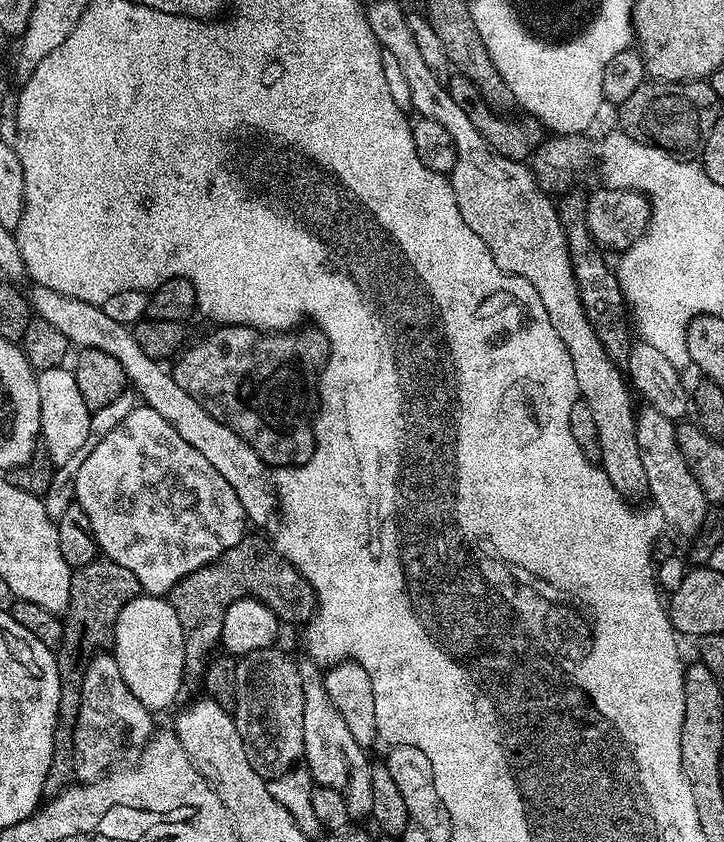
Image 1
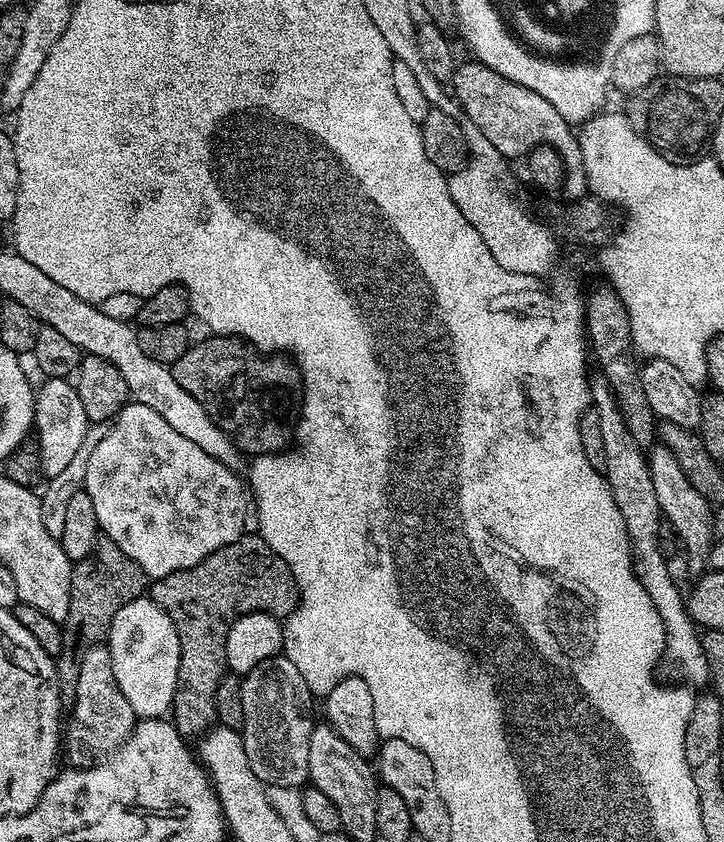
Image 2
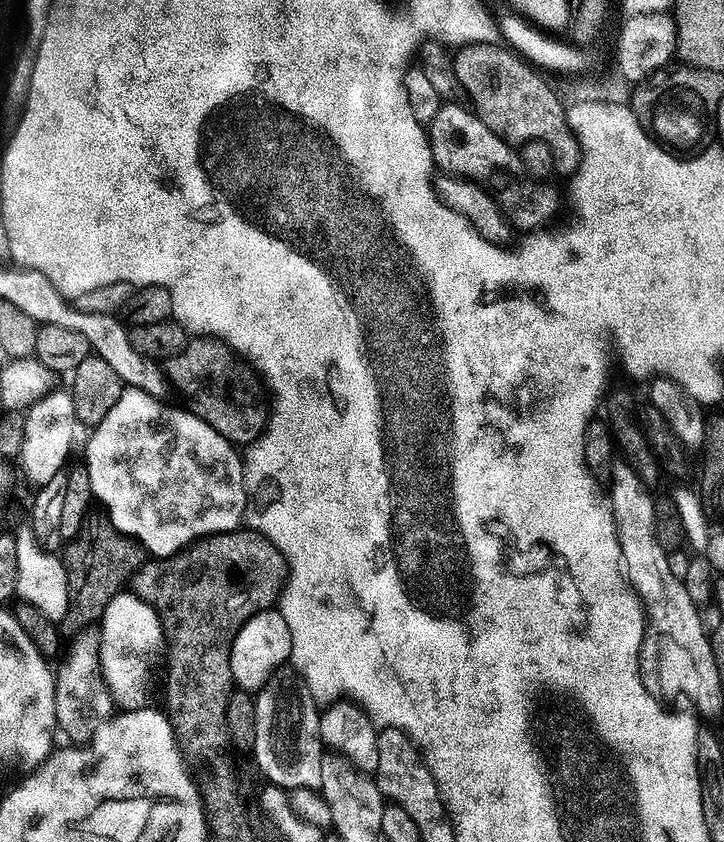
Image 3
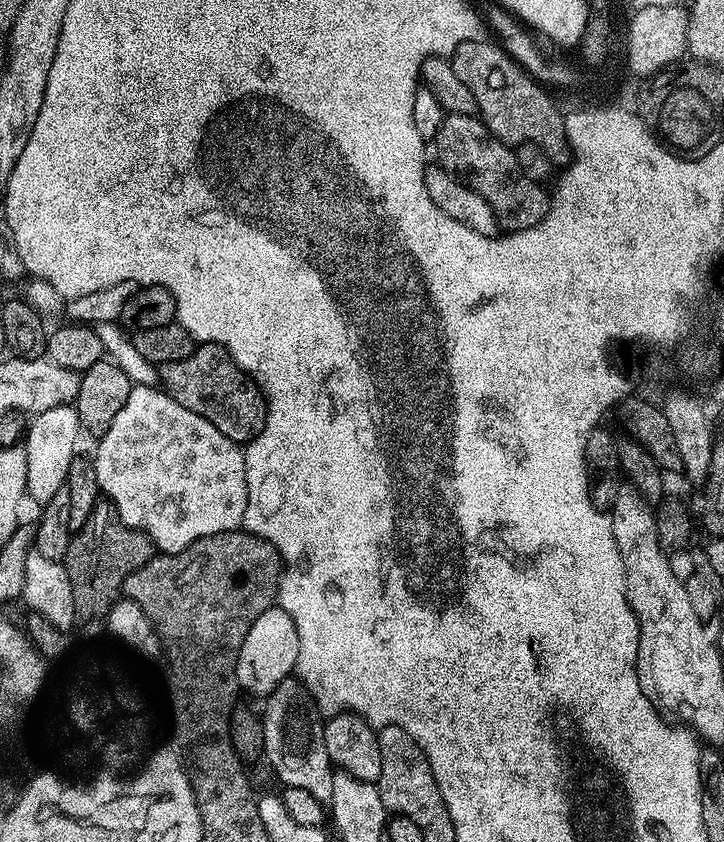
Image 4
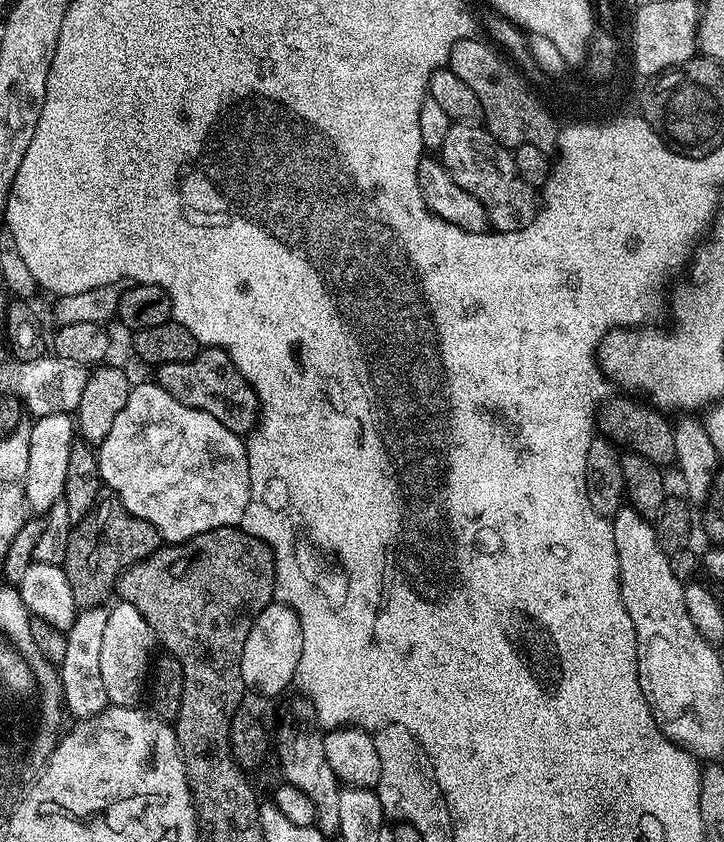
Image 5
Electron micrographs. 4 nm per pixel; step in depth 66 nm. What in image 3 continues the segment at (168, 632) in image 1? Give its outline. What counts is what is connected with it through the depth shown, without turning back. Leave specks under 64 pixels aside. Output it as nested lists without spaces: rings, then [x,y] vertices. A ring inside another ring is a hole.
[[[131,590],[119,592],[106,606],[104,616],[98,622],[100,629],[100,670],[108,684],[108,693],[123,711],[133,712],[149,707],[153,703],[152,695],[156,692],[156,671],[161,671],[166,660],[166,639],[164,627],[158,614],[150,605],[138,598]]]

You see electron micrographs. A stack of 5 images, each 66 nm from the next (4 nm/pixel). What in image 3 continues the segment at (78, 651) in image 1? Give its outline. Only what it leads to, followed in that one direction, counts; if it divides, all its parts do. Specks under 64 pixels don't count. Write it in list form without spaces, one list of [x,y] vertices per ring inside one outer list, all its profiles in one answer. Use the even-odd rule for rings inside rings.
[[[93,515],[87,521],[79,538],[75,542],[69,543],[62,552],[64,568],[68,571],[68,603],[70,605],[63,620],[59,621],[58,624],[61,633],[64,634],[75,634],[84,628],[91,628],[99,622],[104,616],[110,598],[114,598],[119,592],[125,591],[126,585],[146,560],[145,553],[139,544],[119,532],[103,515],[95,516]]]

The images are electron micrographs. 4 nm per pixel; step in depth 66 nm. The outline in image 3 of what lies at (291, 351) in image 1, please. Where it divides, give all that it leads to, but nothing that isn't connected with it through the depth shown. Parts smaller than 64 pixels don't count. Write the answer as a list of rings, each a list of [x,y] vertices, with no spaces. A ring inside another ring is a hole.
[[[211,336],[189,339],[187,346],[174,354],[174,358],[163,361],[162,367],[169,385],[188,399],[187,407],[233,446],[253,444],[265,435],[270,415],[265,385],[256,369],[246,366],[229,344]]]

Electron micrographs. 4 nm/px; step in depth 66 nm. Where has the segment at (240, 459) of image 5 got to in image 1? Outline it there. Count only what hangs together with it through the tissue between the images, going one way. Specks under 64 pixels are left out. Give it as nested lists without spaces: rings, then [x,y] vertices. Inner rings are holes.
[[[137,406],[91,451],[90,458],[83,463],[78,472],[75,503],[79,504],[82,510],[86,510],[86,518],[90,518],[90,526],[96,535],[97,549],[107,559],[118,562],[120,566],[126,566],[126,570],[130,570],[130,574],[138,578],[141,589],[153,596],[171,593],[172,587],[178,581],[189,576],[194,570],[206,566],[210,561],[217,560],[226,550],[238,546],[238,542],[246,535],[246,517],[242,510],[242,502],[238,502],[238,494],[234,494],[234,486],[230,486],[230,482],[226,482],[226,478],[222,478],[222,474],[218,474],[218,470],[214,470],[214,466],[210,466],[210,462],[206,462],[206,458],[202,458],[202,454],[198,454],[198,450],[194,450],[194,446],[190,446],[190,442],[186,442],[186,438],[182,438],[182,434],[178,434],[178,430],[170,426],[170,422],[166,422],[166,418],[162,418],[162,414],[147,406]]]

